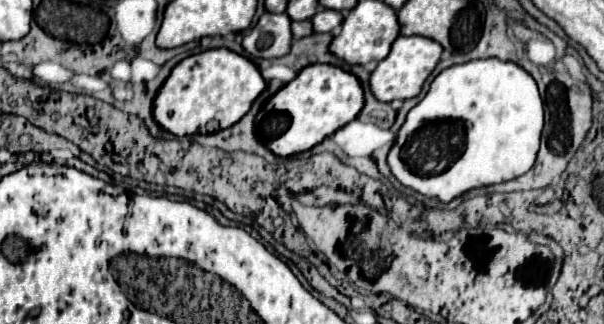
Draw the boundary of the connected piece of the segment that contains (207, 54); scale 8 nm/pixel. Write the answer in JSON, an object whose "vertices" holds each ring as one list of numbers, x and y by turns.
{"vertices":[[215,48,215,50,205,50,193,56,187,56,185,60,181,60,169,74,169,78,163,82,163,86,159,88,155,100,153,100,153,118,155,122,165,130,171,132,175,136,193,136,193,134,203,134,203,132,217,132,217,130,225,130,229,126,233,126,237,120,241,120,241,116,251,108,253,100,267,88,261,72,257,70,257,66,241,56,235,54,227,48]]}

